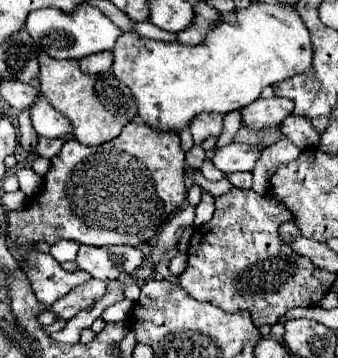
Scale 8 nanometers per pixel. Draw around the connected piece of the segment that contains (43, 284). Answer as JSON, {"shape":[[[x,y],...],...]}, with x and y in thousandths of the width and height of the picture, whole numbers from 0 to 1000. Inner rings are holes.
{"shape":[[[101,701],[89,729],[95,729],[95,740],[89,746],[65,740],[65,751],[77,757],[89,796],[101,807],[101,824],[124,852],[154,852],[166,835],[195,824],[207,807],[272,779],[254,757],[219,757],[219,763],[189,757],[172,729],[160,729],[154,718],[142,718],[130,707]],[[112,763],[124,768],[124,779],[107,774]]]}

